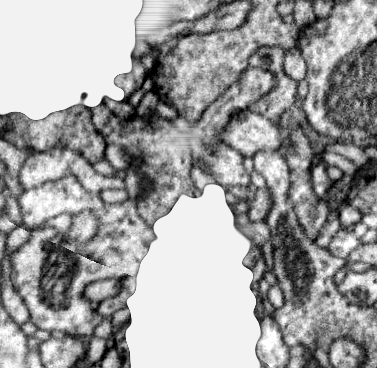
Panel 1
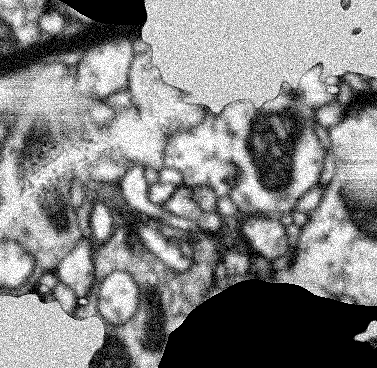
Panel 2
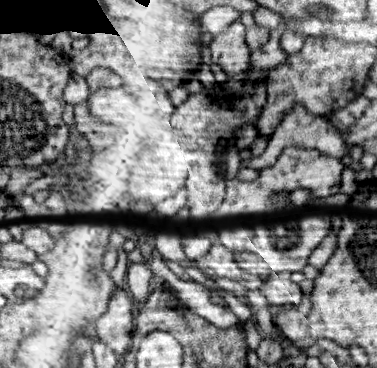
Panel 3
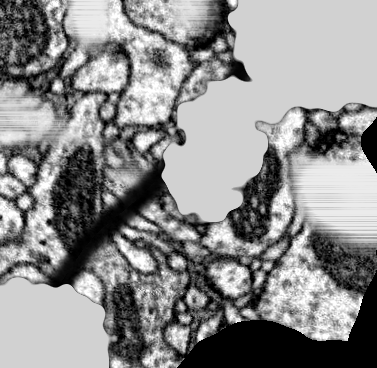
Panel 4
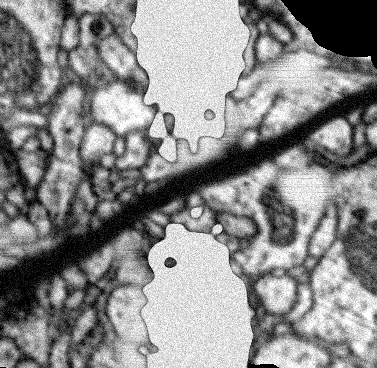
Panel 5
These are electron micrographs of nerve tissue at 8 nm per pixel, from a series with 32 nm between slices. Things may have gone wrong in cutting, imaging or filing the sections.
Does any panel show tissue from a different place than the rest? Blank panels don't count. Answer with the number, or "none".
none

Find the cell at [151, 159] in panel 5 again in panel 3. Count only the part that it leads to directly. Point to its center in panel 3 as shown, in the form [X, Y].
[176, 203]

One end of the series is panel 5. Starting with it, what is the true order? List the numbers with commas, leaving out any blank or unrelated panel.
5, 1, 3, 2, 4

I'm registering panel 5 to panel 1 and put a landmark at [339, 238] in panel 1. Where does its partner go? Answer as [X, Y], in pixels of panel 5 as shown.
[28, 221]

